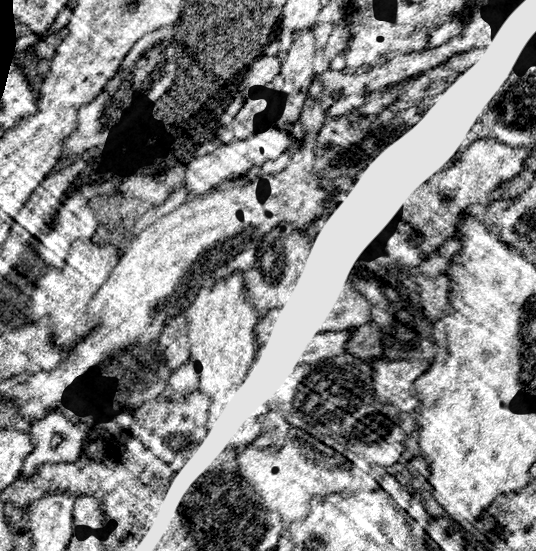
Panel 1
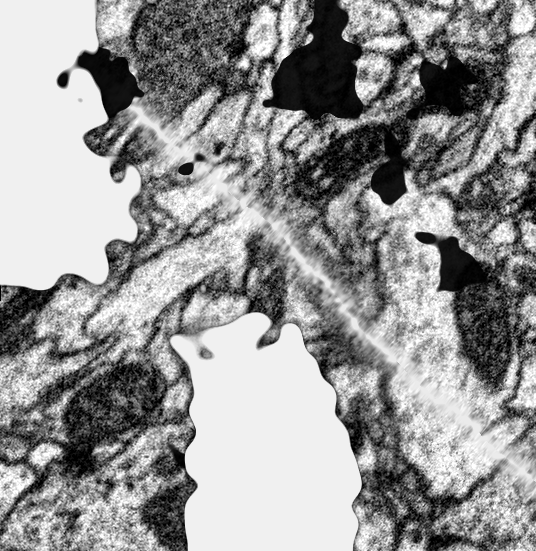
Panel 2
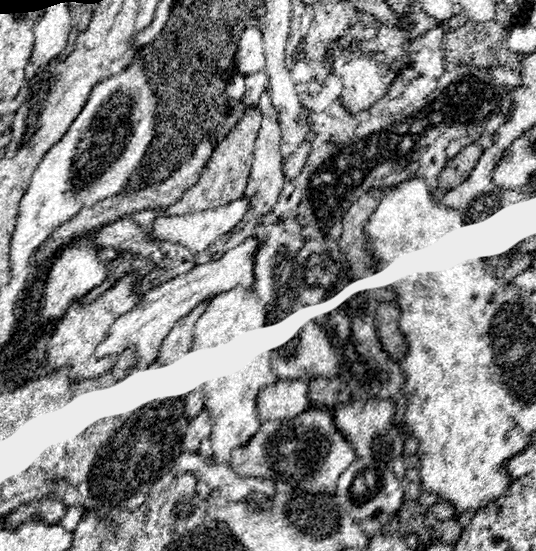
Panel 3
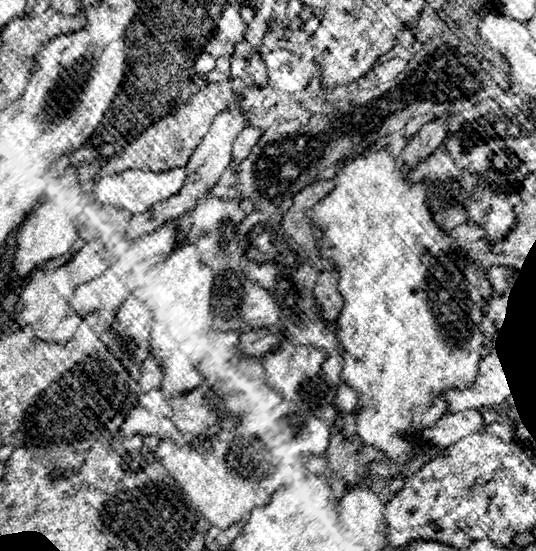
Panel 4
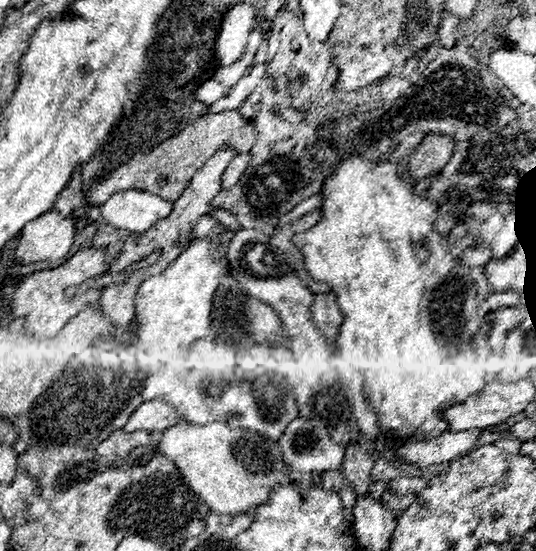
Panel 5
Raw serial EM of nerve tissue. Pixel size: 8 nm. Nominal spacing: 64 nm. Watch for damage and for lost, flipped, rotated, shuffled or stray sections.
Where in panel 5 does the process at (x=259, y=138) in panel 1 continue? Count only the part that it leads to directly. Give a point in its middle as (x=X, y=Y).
(x=135, y=211)

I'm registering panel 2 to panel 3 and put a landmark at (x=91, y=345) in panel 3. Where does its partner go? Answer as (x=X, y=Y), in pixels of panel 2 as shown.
(x=86, y=315)

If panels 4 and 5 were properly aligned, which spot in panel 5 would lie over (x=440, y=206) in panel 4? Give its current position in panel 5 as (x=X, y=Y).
(x=447, y=226)

